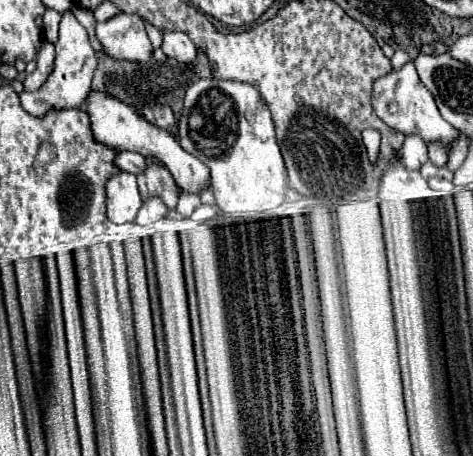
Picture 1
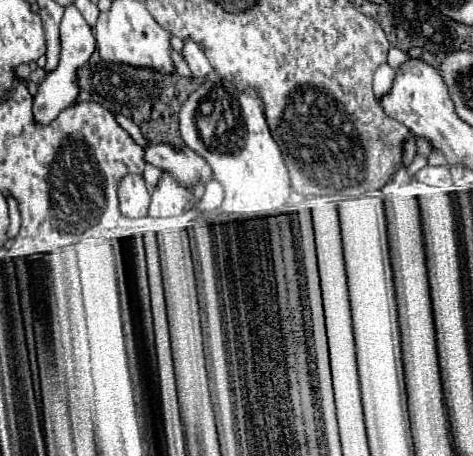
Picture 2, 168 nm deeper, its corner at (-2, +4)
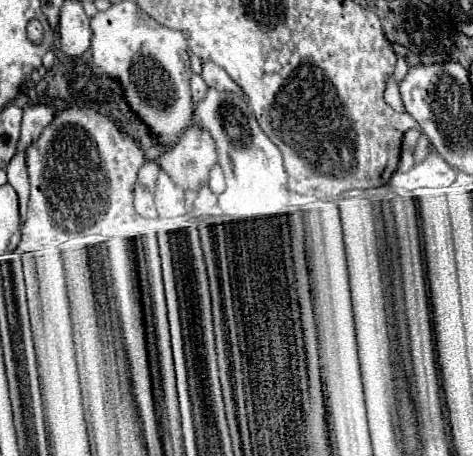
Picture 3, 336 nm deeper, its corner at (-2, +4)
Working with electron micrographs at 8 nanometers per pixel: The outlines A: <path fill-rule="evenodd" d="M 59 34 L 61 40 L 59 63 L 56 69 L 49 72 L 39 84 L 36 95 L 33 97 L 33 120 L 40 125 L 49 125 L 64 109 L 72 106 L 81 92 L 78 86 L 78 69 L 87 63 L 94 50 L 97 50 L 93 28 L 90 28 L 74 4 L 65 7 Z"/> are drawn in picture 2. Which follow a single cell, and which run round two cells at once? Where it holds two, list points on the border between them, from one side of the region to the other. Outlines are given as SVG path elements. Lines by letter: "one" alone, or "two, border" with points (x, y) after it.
A: one

